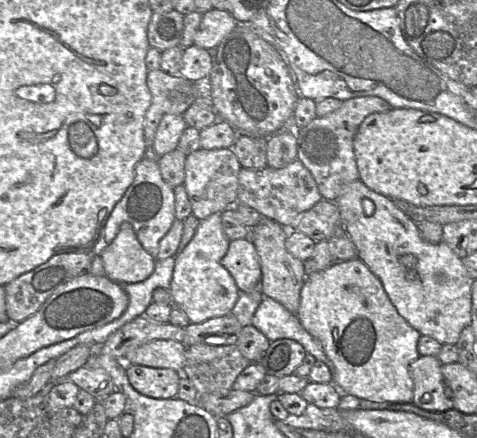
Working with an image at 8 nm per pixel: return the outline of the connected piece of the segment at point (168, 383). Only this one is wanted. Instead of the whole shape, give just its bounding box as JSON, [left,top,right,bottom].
[126,364,180,399]

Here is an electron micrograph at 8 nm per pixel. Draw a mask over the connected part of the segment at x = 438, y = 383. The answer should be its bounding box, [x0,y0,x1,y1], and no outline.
[409,355,453,412]

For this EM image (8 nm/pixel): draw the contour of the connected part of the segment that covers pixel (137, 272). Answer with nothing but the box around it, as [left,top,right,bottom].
[99,223,156,283]

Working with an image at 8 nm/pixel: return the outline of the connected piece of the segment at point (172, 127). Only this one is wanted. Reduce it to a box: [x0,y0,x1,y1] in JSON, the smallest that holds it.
[149,114,187,157]

